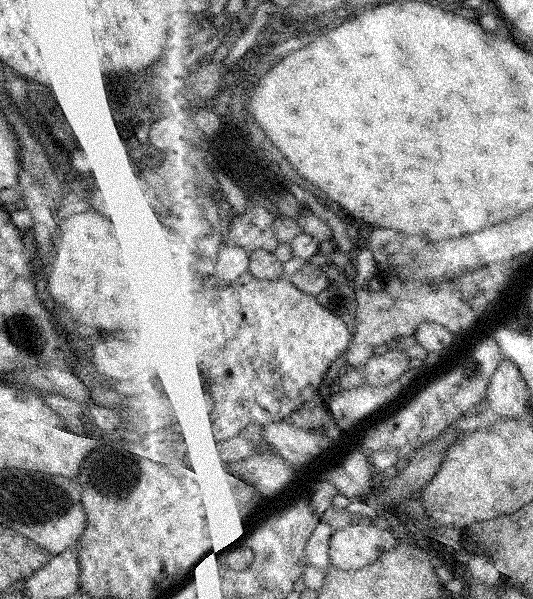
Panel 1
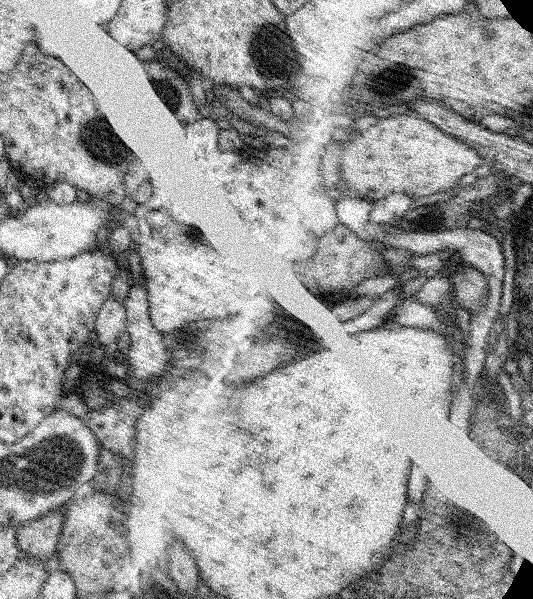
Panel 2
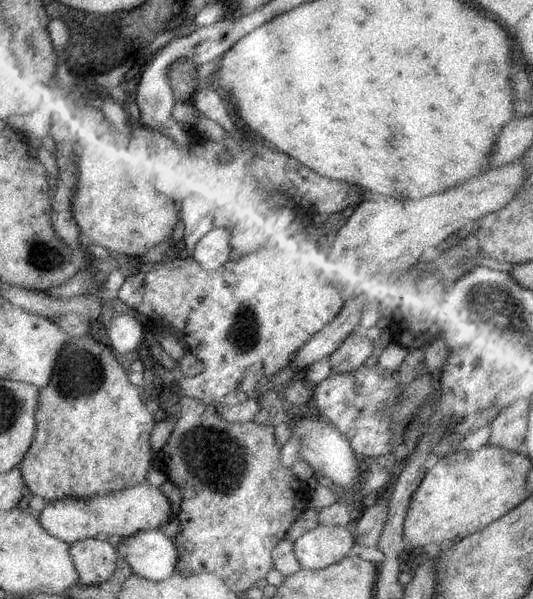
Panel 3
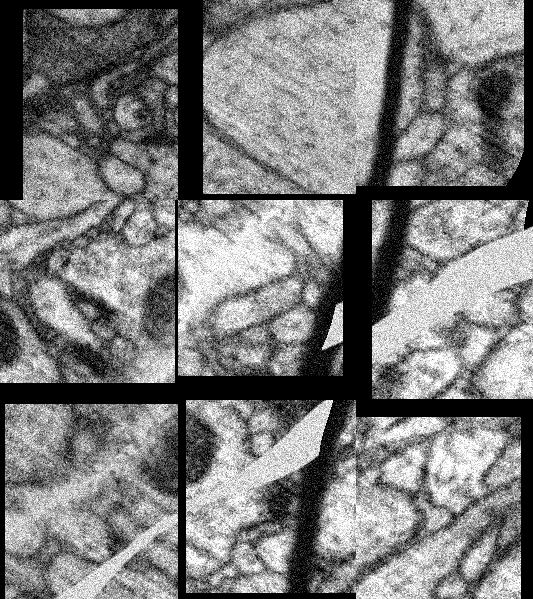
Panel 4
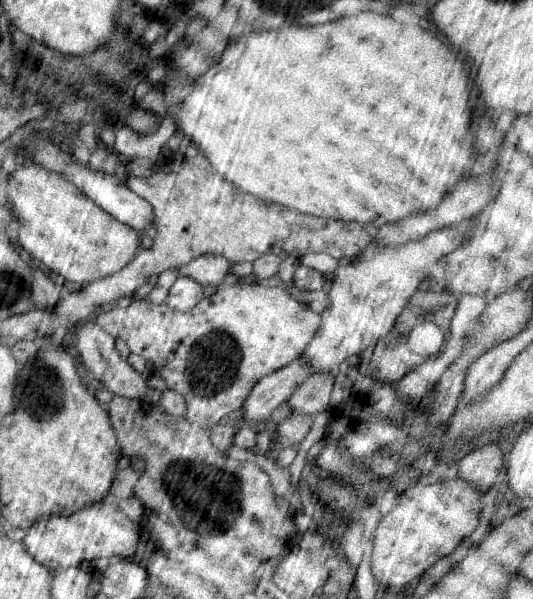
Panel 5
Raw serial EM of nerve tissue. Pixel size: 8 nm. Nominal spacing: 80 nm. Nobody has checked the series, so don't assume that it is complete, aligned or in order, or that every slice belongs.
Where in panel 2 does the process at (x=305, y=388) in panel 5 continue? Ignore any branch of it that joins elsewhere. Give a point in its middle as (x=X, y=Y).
(x=110, y=324)

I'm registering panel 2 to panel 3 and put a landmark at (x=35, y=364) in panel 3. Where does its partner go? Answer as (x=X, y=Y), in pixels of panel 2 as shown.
(x=310, y=28)

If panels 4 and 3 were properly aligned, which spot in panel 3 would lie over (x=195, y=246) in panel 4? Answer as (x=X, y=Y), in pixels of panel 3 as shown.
(x=273, y=275)

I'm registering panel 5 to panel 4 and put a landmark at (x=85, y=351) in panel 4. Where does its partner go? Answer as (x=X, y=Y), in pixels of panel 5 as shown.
(x=140, y=405)

